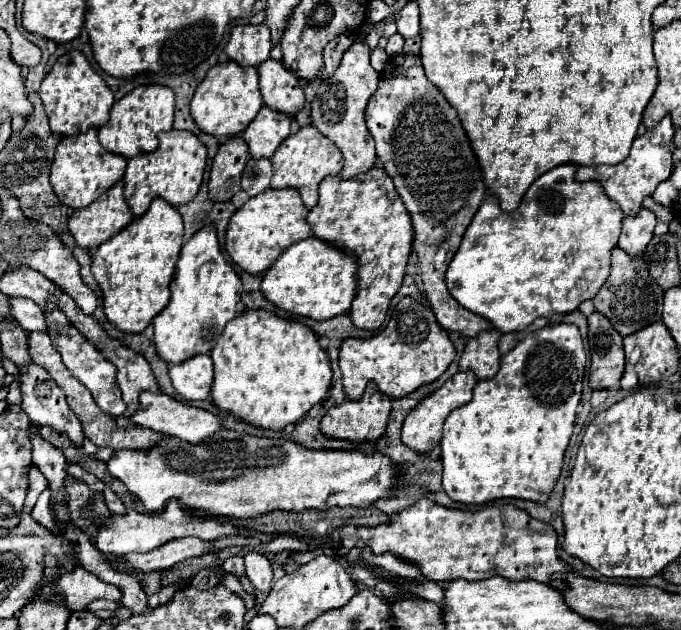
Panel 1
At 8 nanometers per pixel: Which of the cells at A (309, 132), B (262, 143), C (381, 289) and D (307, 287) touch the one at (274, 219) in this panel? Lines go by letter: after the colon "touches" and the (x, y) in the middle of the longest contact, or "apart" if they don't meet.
A: touches (296, 190)
B: apart
C: touches (308, 223)
D: touches (283, 251)

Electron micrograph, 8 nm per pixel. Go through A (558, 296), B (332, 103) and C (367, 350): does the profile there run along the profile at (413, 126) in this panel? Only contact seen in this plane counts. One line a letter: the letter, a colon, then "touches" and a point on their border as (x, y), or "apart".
A: touches (449, 264)
B: touches (365, 118)
C: touches (435, 317)

